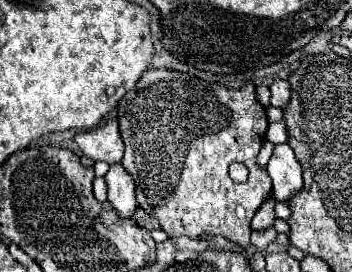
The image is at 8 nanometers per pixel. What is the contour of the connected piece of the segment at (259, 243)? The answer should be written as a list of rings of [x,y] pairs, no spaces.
[[[269,227],[267,231],[261,231],[261,233],[259,233],[259,231],[253,231],[253,235],[251,235],[251,245],[253,245],[257,251],[265,251],[267,245],[275,241],[275,237],[277,237],[277,231],[275,231],[273,227]]]

